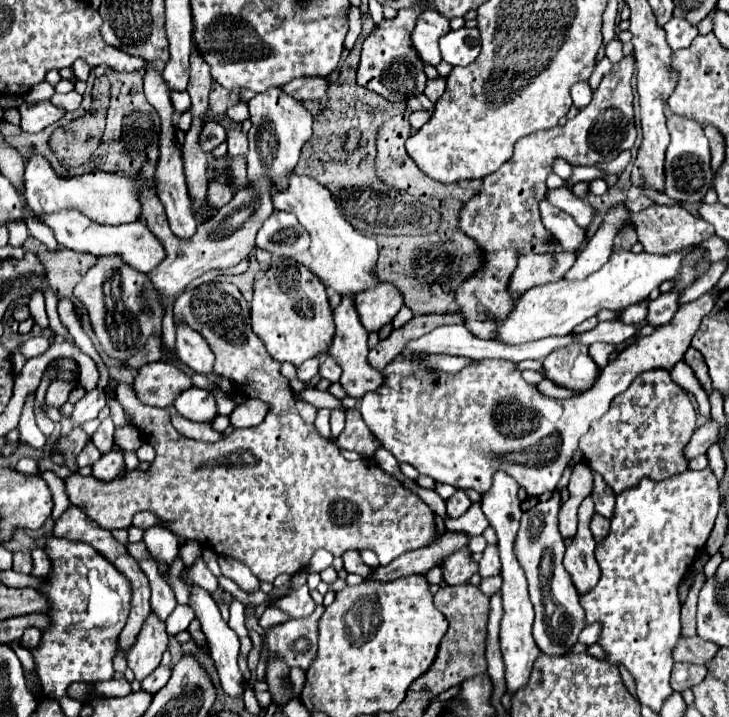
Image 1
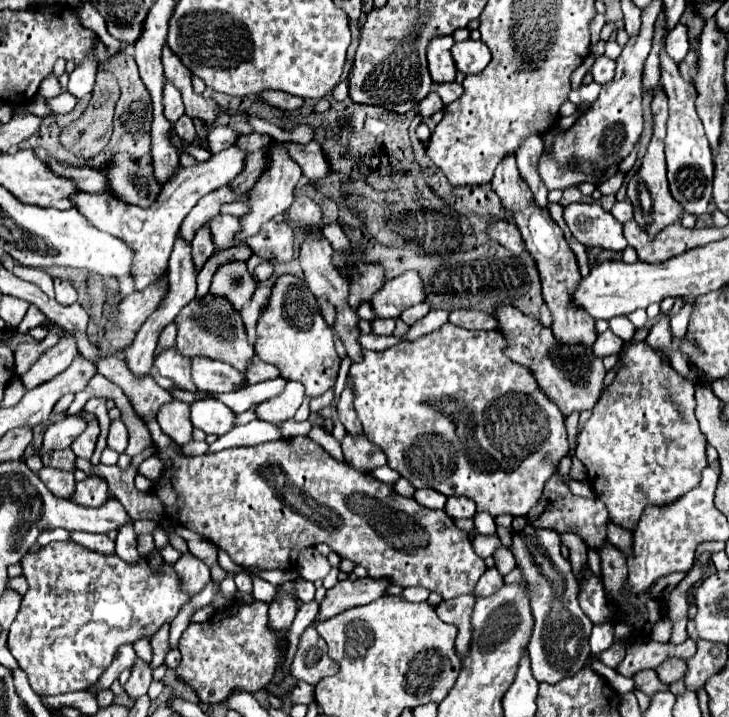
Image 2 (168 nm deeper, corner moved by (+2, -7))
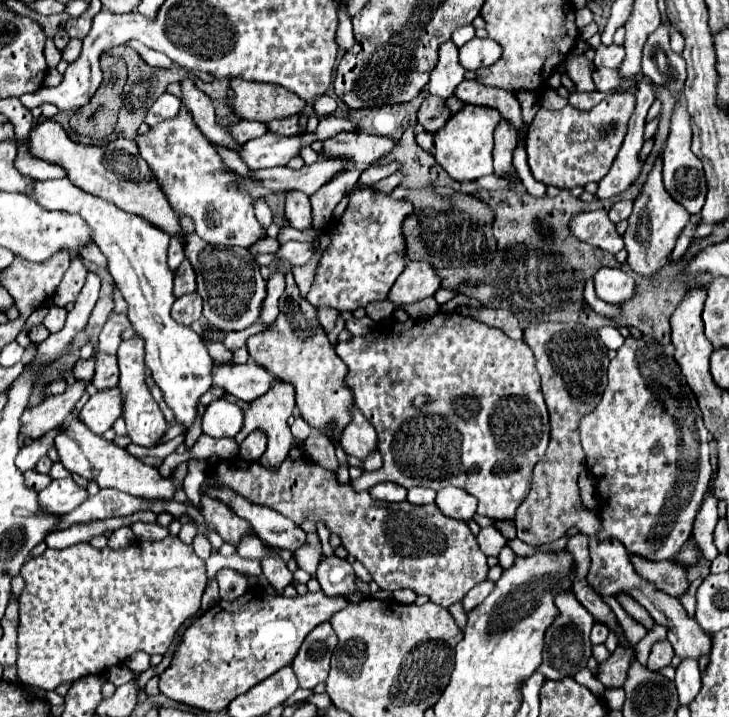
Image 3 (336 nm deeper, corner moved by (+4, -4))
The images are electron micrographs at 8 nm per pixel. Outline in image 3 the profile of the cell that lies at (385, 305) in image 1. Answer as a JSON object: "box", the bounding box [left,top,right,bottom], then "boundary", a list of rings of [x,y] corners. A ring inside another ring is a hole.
{"box":[388,261,440,307],"boundary":[[[410,261],[392,285],[388,301],[392,301],[398,307],[410,305],[426,297],[432,297],[438,287],[440,279],[428,261]]]}

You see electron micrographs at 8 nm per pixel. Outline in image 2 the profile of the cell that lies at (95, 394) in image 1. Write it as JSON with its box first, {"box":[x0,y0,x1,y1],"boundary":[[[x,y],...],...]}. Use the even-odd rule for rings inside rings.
{"box":[40,416,86,456],"boundary":[[[66,416],[64,420],[50,424],[44,434],[40,456],[46,452],[68,448],[72,444],[72,440],[78,436],[78,432],[82,432],[84,428],[86,428],[86,420],[82,420],[78,416]]]}

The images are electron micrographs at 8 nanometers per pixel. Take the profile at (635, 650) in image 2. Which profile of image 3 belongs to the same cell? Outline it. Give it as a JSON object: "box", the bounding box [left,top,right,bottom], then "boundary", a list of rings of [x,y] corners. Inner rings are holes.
{"box":[598,645,636,689],"boundary":[[[620,645],[612,655],[610,659],[604,663],[600,663],[600,675],[598,679],[602,681],[602,685],[606,689],[616,689],[616,687],[622,687],[626,677],[628,677],[628,669],[632,665],[632,659],[636,659],[636,651],[630,647],[626,649],[624,645]]]}

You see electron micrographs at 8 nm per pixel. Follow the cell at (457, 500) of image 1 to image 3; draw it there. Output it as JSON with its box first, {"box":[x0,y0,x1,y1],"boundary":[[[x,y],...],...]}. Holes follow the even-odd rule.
{"box":[436,487,476,521],"boundary":[[[444,487],[436,495],[438,509],[454,519],[470,521],[476,513],[476,499],[458,487]]]}

